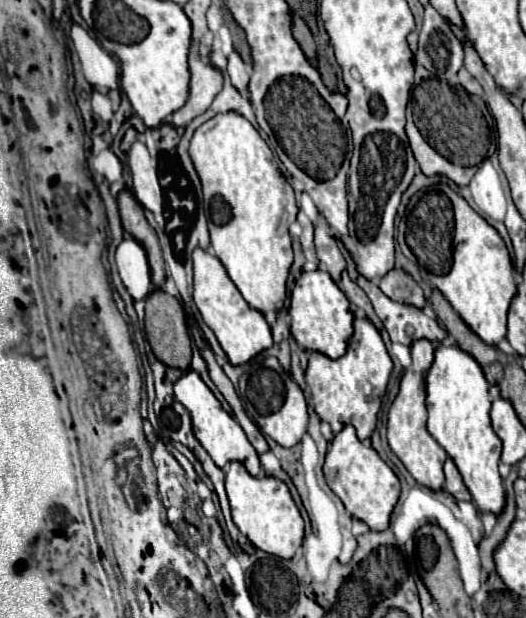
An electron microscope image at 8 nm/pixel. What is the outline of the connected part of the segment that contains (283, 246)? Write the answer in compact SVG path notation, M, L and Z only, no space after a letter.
M225 113L203 123L191 139L189 155L201 181L206 211L210 209L213 195L221 195L233 213L227 225L209 225L215 257L223 263L227 275L251 309L263 315L267 315L267 311L277 311L279 301L285 299L287 275L293 263L289 237L289 225L297 217L293 187L285 181L273 161L271 149L257 129L237 113Z

